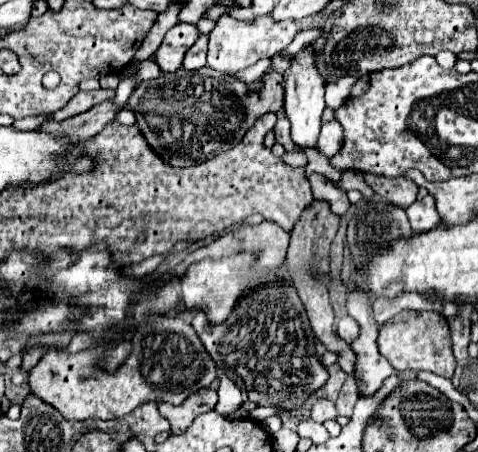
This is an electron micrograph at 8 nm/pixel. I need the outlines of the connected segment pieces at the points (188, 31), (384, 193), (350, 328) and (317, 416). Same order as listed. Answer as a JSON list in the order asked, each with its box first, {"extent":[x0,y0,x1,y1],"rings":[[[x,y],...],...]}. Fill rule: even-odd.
[{"extent":[155,23,199,71],"rings":[[[177,23],[175,27],[171,27],[155,53],[155,63],[161,67],[161,71],[179,71],[183,67],[183,57],[187,49],[197,41],[197,37],[199,31],[195,25]]]},{"extent":[365,175,419,209],"rings":[[[365,175],[365,181],[377,195],[389,199],[393,205],[403,207],[403,209],[407,209],[415,201],[417,191],[419,191],[419,187],[407,177],[385,179],[379,175]]]},{"extent":[337,317,359,343],"rings":[[[343,317],[343,319],[337,323],[337,335],[339,335],[343,341],[351,343],[351,341],[359,335],[359,325],[357,325],[351,317]]]},{"extent":[311,399,337,423],"rings":[[[319,399],[313,407],[311,407],[311,419],[317,423],[323,423],[327,419],[337,419],[337,409],[335,403],[329,399]]]}]

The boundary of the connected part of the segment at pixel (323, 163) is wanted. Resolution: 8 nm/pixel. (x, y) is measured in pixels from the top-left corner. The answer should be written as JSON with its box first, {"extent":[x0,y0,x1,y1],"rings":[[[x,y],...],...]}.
{"extent":[305,149,341,183],"rings":[[[305,149],[305,155],[307,155],[307,159],[309,159],[309,163],[307,163],[307,179],[311,177],[311,173],[319,173],[319,175],[325,175],[327,179],[331,179],[333,183],[337,183],[337,181],[341,181],[341,171],[337,171],[337,169],[333,169],[331,165],[329,165],[329,159],[325,159],[323,155],[319,155],[317,153],[317,149]]]}

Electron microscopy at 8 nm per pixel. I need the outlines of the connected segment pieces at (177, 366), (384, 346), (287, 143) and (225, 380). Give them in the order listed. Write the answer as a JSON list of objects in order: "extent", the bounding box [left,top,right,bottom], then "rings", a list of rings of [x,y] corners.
[{"extent":[29,317,217,421],"rings":[[[159,317],[155,321],[145,323],[137,335],[133,335],[133,355],[117,367],[117,375],[105,375],[105,371],[97,371],[93,363],[97,363],[97,355],[101,355],[101,347],[89,347],[79,353],[57,353],[55,349],[47,351],[47,355],[29,371],[29,385],[31,393],[43,399],[45,403],[53,405],[57,411],[63,413],[69,421],[83,421],[83,419],[117,419],[121,415],[131,413],[137,405],[153,401],[153,403],[183,403],[191,393],[205,389],[213,383],[217,377],[217,365],[213,359],[209,359],[203,343],[197,339],[197,333],[193,331],[191,323],[183,317]]]},{"extent":[377,311,455,379],"rings":[[[401,311],[383,325],[383,329],[379,331],[377,343],[379,343],[381,355],[385,355],[397,371],[427,369],[427,371],[433,371],[447,379],[451,379],[451,375],[453,375],[455,357],[451,353],[449,329],[447,329],[445,317],[439,313]]]},{"extent":[273,117,297,151],"rings":[[[287,117],[277,119],[277,125],[275,125],[273,133],[275,133],[277,143],[281,143],[281,145],[285,147],[285,151],[297,151],[297,147],[293,145],[293,141],[291,141],[291,137],[289,137],[289,119],[287,119]]]},{"extent":[215,375,241,415],"rings":[[[223,375],[217,393],[219,393],[219,401],[215,405],[217,413],[227,415],[227,413],[233,413],[233,411],[239,409],[239,405],[241,405],[241,391],[239,391],[239,387],[237,387],[237,383],[233,379]]]}]

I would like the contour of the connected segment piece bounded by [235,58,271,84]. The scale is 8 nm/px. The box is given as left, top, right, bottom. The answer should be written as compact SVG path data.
M271 58L261 59L253 66L241 70L235 74L236 78L242 82L250 84L259 79L270 66Z

